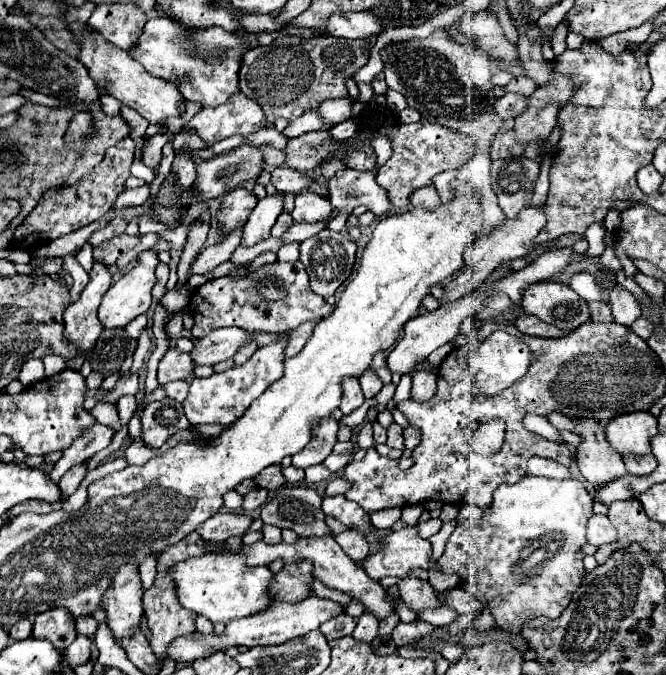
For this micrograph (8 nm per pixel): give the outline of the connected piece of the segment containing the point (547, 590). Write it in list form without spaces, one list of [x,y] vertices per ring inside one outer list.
[[[526,475],[524,479],[520,479],[520,481],[514,483],[514,485],[506,485],[506,483],[504,483],[504,485],[496,487],[496,491],[494,491],[494,501],[492,501],[490,509],[484,511],[484,515],[482,515],[480,521],[464,521],[464,523],[460,523],[460,525],[454,529],[454,533],[450,535],[450,539],[448,539],[448,543],[446,543],[446,551],[444,551],[444,555],[438,559],[438,563],[440,563],[440,567],[442,567],[442,571],[444,571],[446,575],[460,573],[460,575],[462,575],[462,585],[464,585],[464,589],[466,589],[470,595],[488,601],[490,613],[492,613],[492,617],[494,617],[494,621],[496,621],[496,625],[498,625],[500,629],[506,629],[506,631],[510,631],[510,633],[520,633],[520,627],[522,627],[528,619],[534,619],[534,617],[540,617],[540,615],[550,617],[550,619],[556,619],[556,617],[560,617],[560,613],[568,607],[568,603],[570,603],[570,599],[572,599],[572,593],[574,593],[574,589],[580,585],[580,579],[582,579],[582,575],[584,575],[584,565],[582,565],[584,555],[582,555],[580,547],[586,543],[586,537],[584,537],[584,535],[586,535],[586,523],[588,523],[588,519],[592,517],[592,505],[594,505],[594,501],[592,501],[590,493],[586,491],[584,483],[578,481],[578,479],[548,479],[548,477],[532,477],[532,475]]]

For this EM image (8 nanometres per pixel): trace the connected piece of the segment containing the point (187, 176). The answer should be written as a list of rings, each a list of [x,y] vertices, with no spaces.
[[[186,149],[176,151],[176,159],[172,163],[172,171],[180,177],[180,181],[178,181],[180,189],[186,189],[186,187],[190,187],[194,183],[194,179],[196,179],[196,167],[194,167],[192,159],[186,155]]]

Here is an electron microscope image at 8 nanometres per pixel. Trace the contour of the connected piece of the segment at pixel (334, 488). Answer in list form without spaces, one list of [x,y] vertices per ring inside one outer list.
[[[336,477],[336,479],[332,479],[332,481],[328,483],[328,487],[326,487],[326,495],[342,495],[342,493],[348,491],[348,487],[352,487],[348,481]]]

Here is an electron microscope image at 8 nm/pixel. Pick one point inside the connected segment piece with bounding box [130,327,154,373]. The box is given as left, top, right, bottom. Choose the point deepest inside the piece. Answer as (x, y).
(145, 344)

